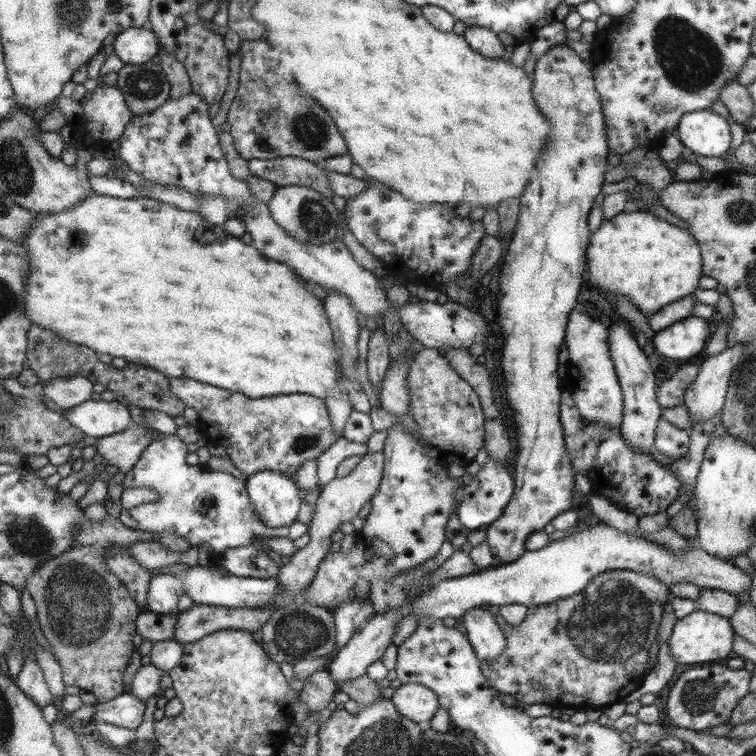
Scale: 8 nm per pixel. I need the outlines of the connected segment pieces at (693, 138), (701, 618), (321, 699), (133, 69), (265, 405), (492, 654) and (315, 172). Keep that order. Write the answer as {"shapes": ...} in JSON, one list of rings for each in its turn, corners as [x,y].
{"shapes":[[[[708,109],[684,114],[675,133],[686,153],[699,156],[723,156],[731,142],[726,118]]],[[[696,609],[691,614],[677,619],[669,635],[668,645],[677,664],[717,663],[717,660],[729,658],[731,646],[734,646],[734,631],[728,619]]],[[[327,669],[315,671],[305,680],[300,690],[300,701],[305,703],[309,713],[325,708],[337,695],[336,684],[330,679]]],[[[153,60],[143,64],[125,64],[111,80],[121,92],[132,115],[142,115],[155,110],[169,98],[170,84],[163,75],[163,71]]],[[[168,377],[168,386],[197,412],[196,428],[210,447],[222,446],[229,462],[247,478],[265,470],[295,478],[301,462],[319,458],[337,438],[324,401],[308,394],[280,394],[251,399],[190,378]]],[[[473,607],[463,613],[461,618],[465,634],[468,634],[468,641],[476,651],[476,655],[481,658],[483,663],[489,664],[505,648],[505,637],[498,624],[495,624],[495,616],[485,612],[485,607]]],[[[294,156],[267,160],[251,158],[247,162],[251,175],[272,182],[277,187],[306,186],[326,197],[333,197],[326,174],[320,164]]]]}

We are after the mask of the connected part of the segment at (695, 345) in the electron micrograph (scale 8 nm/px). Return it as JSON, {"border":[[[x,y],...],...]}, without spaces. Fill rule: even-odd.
{"border":[[[689,315],[684,320],[656,332],[649,342],[649,348],[653,356],[669,360],[691,359],[691,356],[703,351],[707,338],[709,338],[707,320]]]}

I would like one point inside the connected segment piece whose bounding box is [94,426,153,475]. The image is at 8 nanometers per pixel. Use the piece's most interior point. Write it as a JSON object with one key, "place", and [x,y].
{"place":[122,450]}

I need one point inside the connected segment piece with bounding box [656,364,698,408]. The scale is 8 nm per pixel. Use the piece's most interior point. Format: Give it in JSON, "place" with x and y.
{"place":[671,392]}

